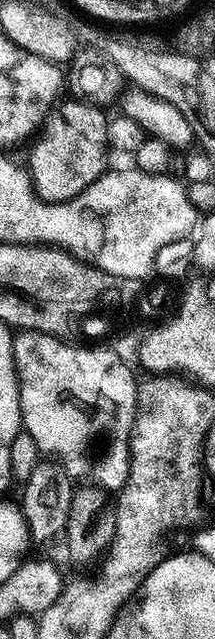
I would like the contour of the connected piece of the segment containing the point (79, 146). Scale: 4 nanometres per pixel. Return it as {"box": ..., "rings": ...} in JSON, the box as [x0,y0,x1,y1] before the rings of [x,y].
{"box":[27,101,107,202],"rings":[[[58,101],[46,114],[44,121],[32,139],[32,142],[34,141],[33,147],[29,150],[29,162],[27,161],[29,180],[37,197],[42,198],[45,202],[71,200],[76,194],[86,190],[107,169],[107,163],[105,163],[105,150],[107,151],[105,123],[107,114],[101,111],[104,109],[98,108],[88,101],[78,101]]]}

